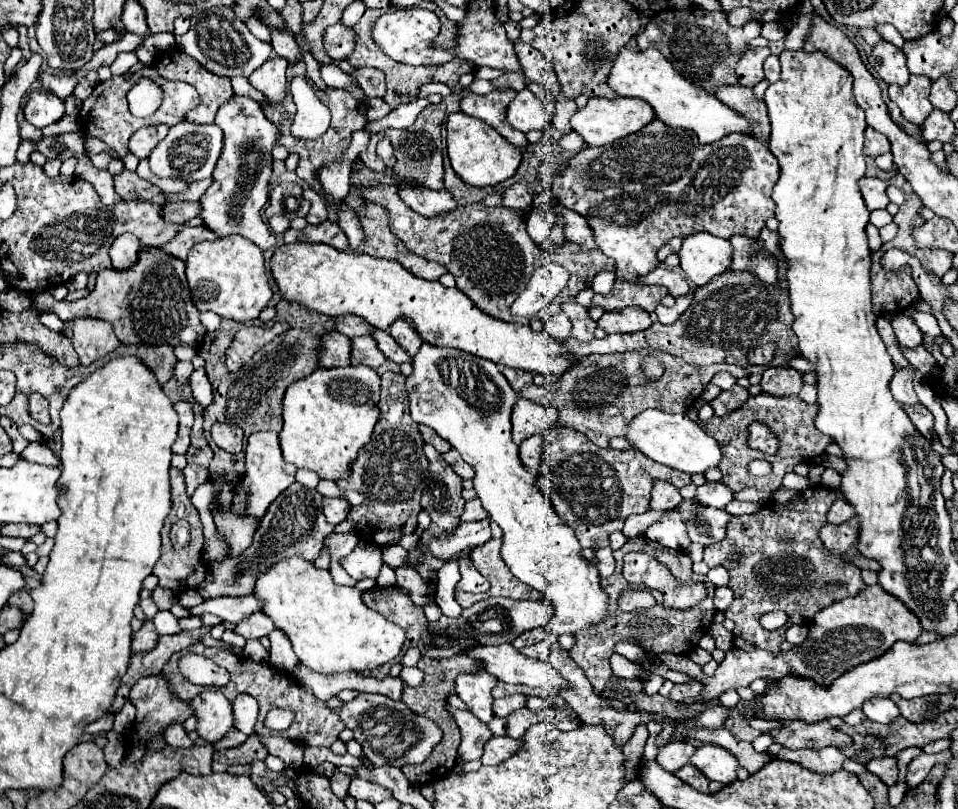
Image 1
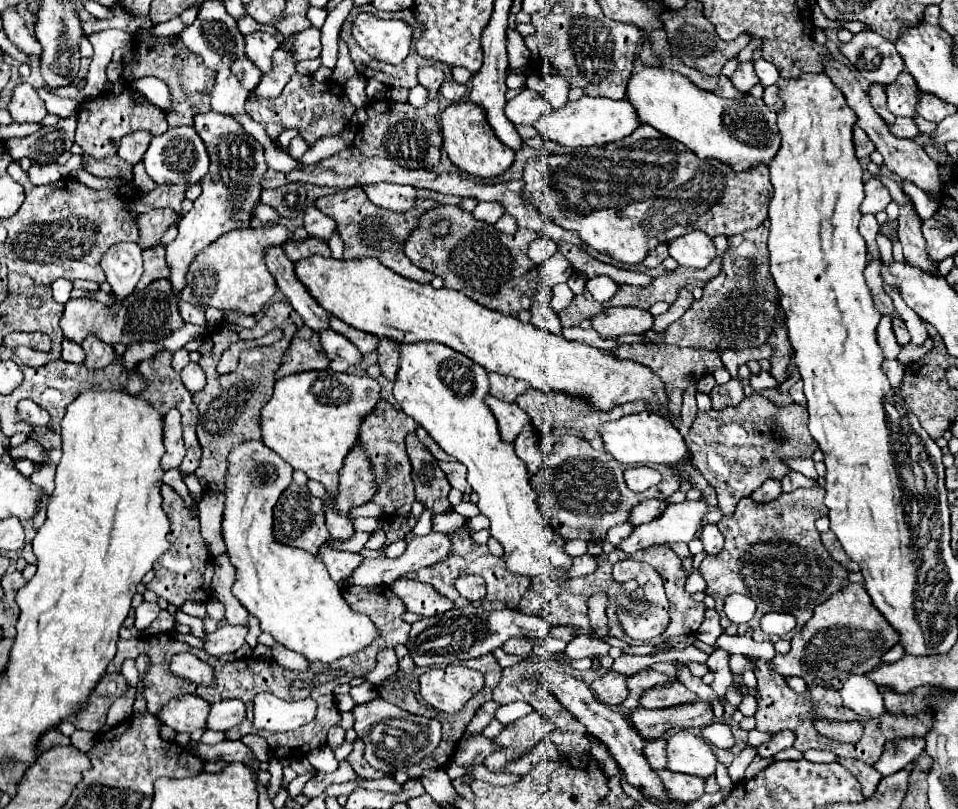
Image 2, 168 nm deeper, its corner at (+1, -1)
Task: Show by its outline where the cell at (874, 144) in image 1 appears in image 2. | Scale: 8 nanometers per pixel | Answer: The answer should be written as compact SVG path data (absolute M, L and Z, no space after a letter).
M854 124L852 140L854 140L854 150L856 150L858 158L866 158L866 156L870 156L876 150L874 144L870 142L870 138L866 138L866 132L860 126L856 126L856 124Z

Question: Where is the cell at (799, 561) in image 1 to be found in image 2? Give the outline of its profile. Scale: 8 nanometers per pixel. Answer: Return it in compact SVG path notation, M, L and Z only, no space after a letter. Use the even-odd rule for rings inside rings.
M798 488L790 494L780 494L776 500L764 506L756 506L750 498L742 498L736 512L730 518L718 522L718 530L726 542L720 554L706 556L700 564L700 574L706 580L704 592L716 600L716 612L720 614L722 628L730 626L722 612L724 598L732 592L750 596L756 602L756 614L750 622L738 626L738 634L752 630L756 642L776 642L780 638L794 638L796 632L812 618L818 604L826 602L832 594L848 584L848 572L830 558L820 542L820 532L814 522L826 516L822 502L822 488ZM766 612L788 612L796 618L796 628L784 636L770 636L760 630L760 618Z

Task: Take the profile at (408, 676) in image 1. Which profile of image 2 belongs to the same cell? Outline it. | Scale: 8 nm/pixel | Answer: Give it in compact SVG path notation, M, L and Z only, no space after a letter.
M382 648L376 656L374 670L370 670L366 676L362 676L362 680L378 686L378 682L384 682L386 678L390 678L396 670L398 670L398 658L396 658L394 648Z

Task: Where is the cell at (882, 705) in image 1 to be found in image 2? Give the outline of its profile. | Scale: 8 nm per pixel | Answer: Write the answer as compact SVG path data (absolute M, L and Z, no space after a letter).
M850 676L844 682L840 696L844 700L844 706L854 710L862 718L874 718L886 712L882 694L878 692L876 684L866 676Z

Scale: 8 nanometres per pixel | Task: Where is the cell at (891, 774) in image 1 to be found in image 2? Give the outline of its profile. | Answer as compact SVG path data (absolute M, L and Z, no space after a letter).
M898 738L892 742L886 742L886 748L882 752L882 758L874 764L874 768L882 776L890 776L910 762L918 758L918 754L924 750L924 738Z

